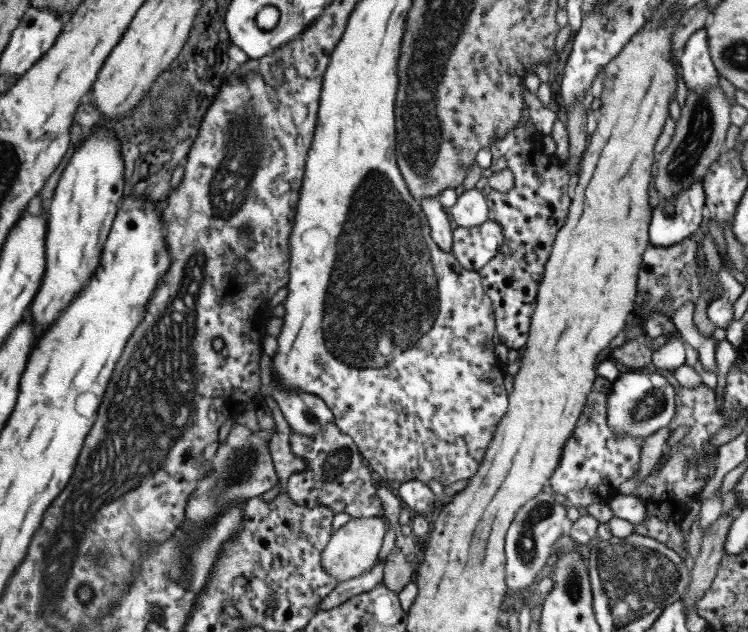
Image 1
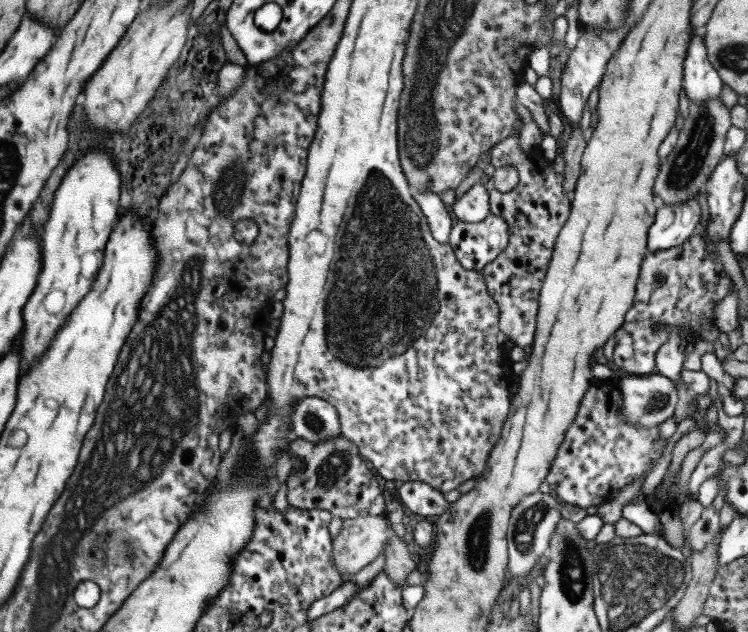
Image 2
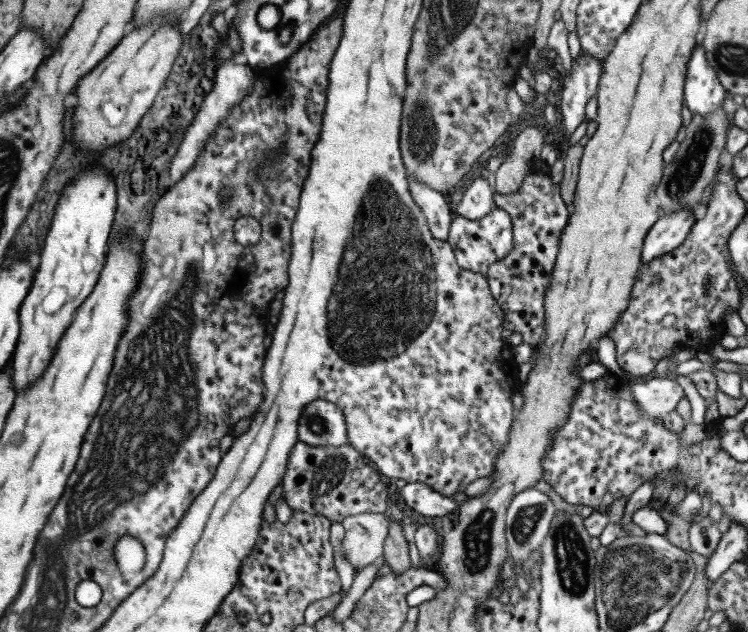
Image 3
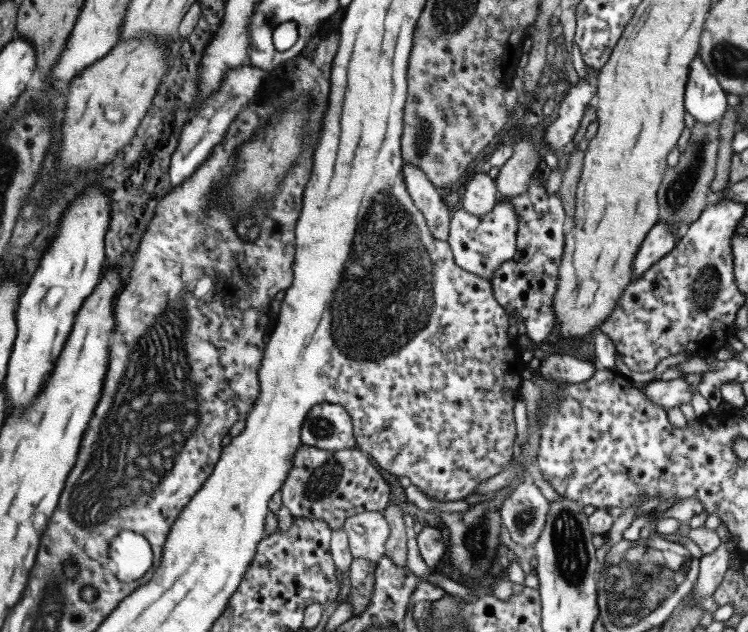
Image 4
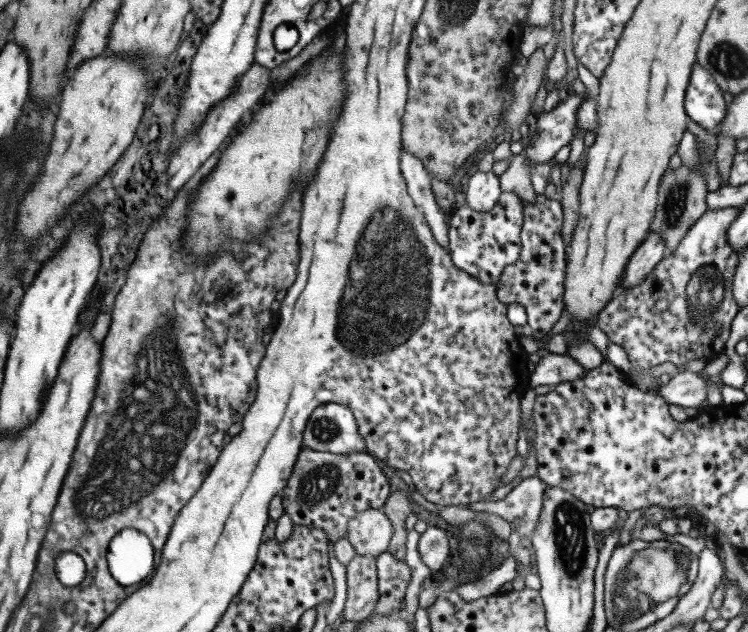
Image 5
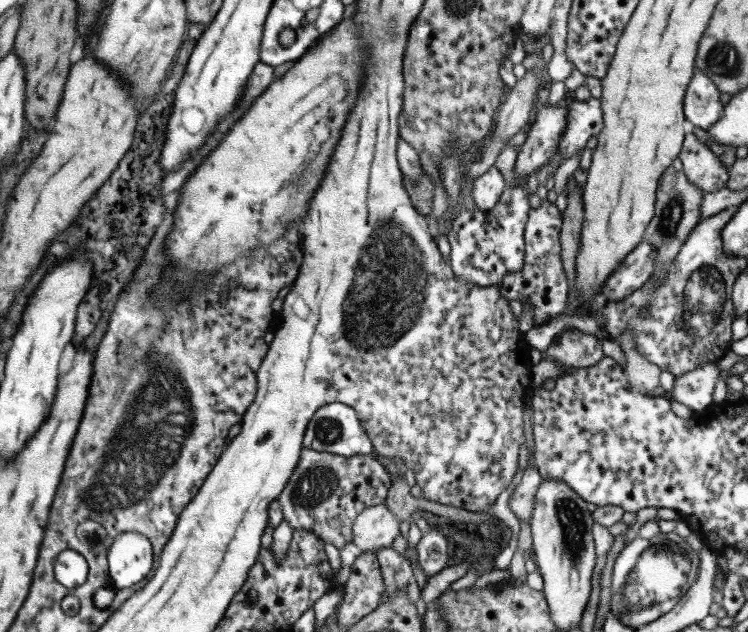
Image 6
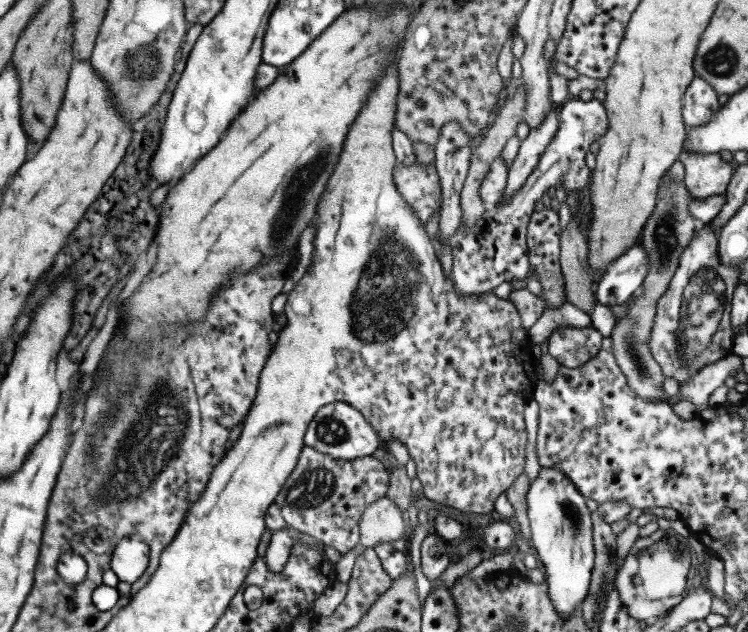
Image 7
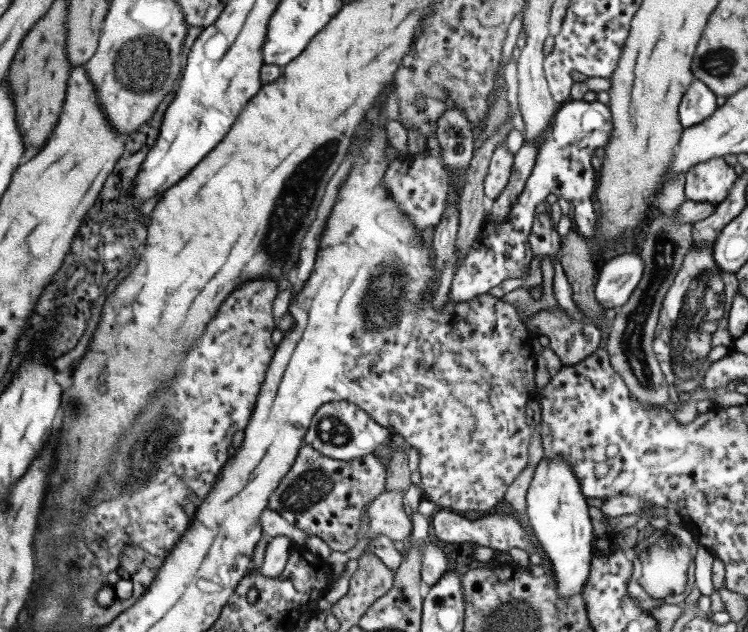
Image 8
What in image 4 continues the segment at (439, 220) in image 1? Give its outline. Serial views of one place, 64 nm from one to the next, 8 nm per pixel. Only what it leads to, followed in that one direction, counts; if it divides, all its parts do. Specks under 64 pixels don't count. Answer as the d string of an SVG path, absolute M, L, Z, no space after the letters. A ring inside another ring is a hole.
M403 162L402 173L406 191L415 208L424 216L429 232L433 238L447 241L452 209L442 201L441 191L425 178L420 168L410 162Z

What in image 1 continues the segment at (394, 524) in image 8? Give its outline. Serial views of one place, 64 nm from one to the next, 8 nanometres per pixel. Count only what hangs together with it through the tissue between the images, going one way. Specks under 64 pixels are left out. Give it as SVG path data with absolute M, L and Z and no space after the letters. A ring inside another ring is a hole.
M381 515L349 519L343 526L334 530L329 541L323 545L320 554L322 569L337 581L346 581L361 575L376 562L387 527Z

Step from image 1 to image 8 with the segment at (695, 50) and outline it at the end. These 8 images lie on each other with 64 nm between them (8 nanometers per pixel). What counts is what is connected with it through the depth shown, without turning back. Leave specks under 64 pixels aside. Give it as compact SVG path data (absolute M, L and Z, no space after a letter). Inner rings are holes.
M693 79L683 93L678 106L678 119L685 129L703 122L716 109L715 95L708 86Z

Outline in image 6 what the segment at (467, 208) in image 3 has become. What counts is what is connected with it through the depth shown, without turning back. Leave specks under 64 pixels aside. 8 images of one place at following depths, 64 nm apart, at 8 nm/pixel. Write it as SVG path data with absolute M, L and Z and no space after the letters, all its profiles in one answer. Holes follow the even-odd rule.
M493 165L487 172L476 176L471 183L471 198L479 211L489 210L505 190L504 178Z

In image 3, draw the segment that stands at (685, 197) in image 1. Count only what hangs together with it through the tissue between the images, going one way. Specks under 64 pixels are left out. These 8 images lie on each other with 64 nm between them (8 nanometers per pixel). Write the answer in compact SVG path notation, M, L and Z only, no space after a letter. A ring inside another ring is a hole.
M677 211L669 214L660 212L658 219L650 226L643 239L639 256L640 266L681 244L696 219L697 216L694 216L691 211Z

